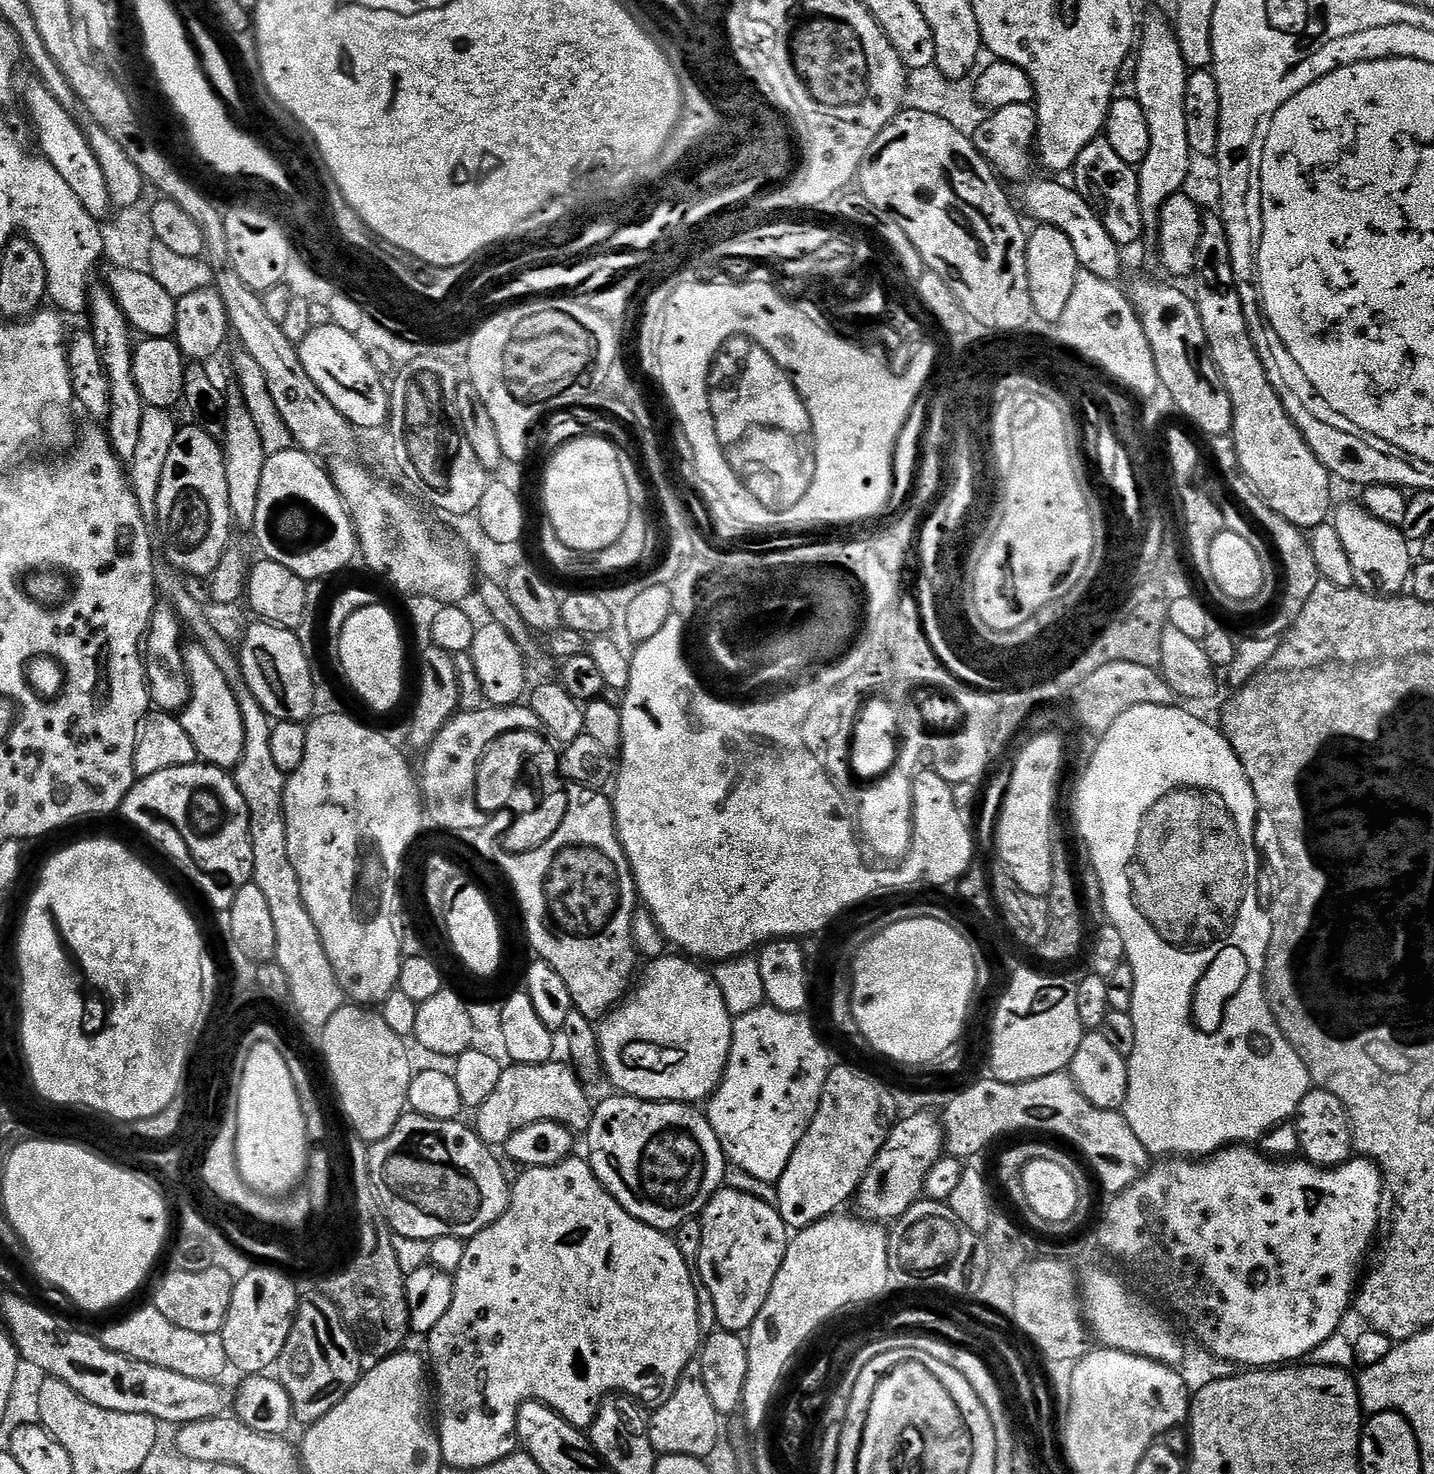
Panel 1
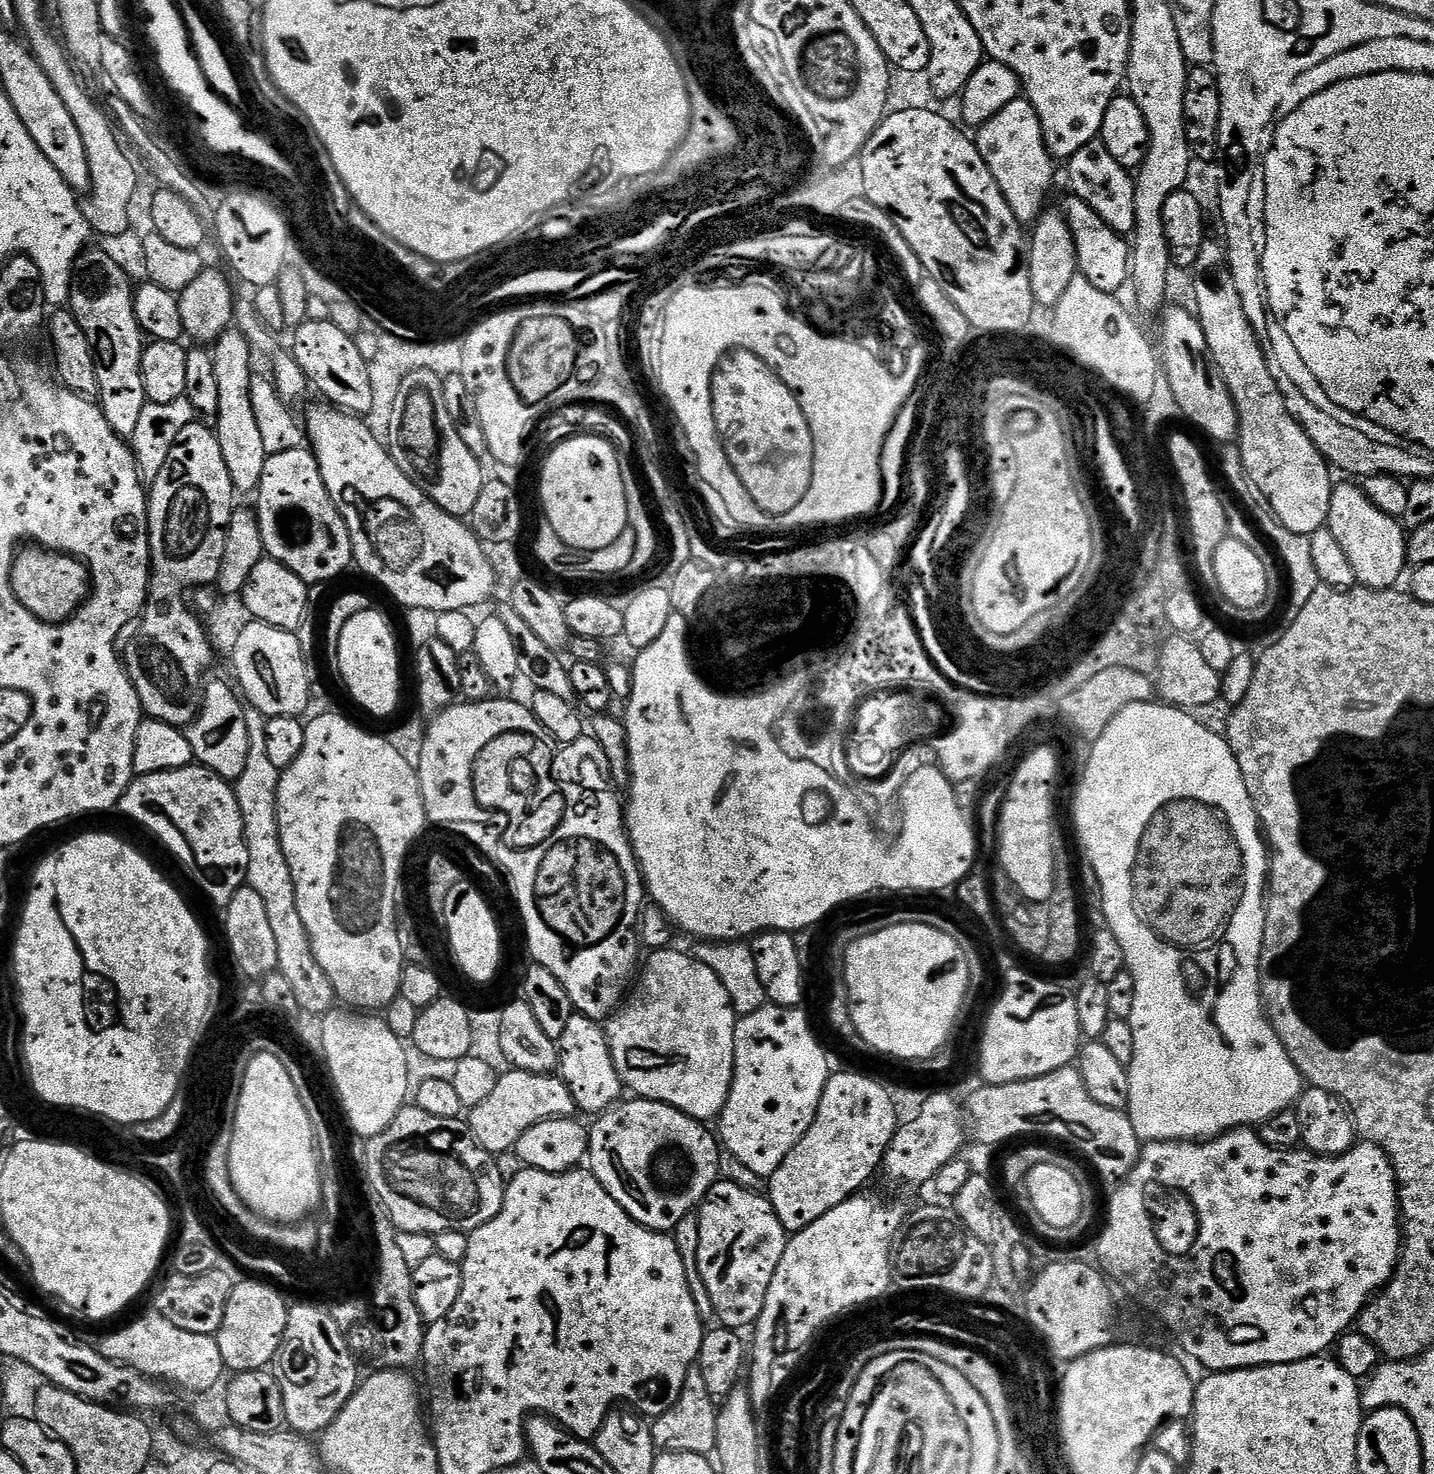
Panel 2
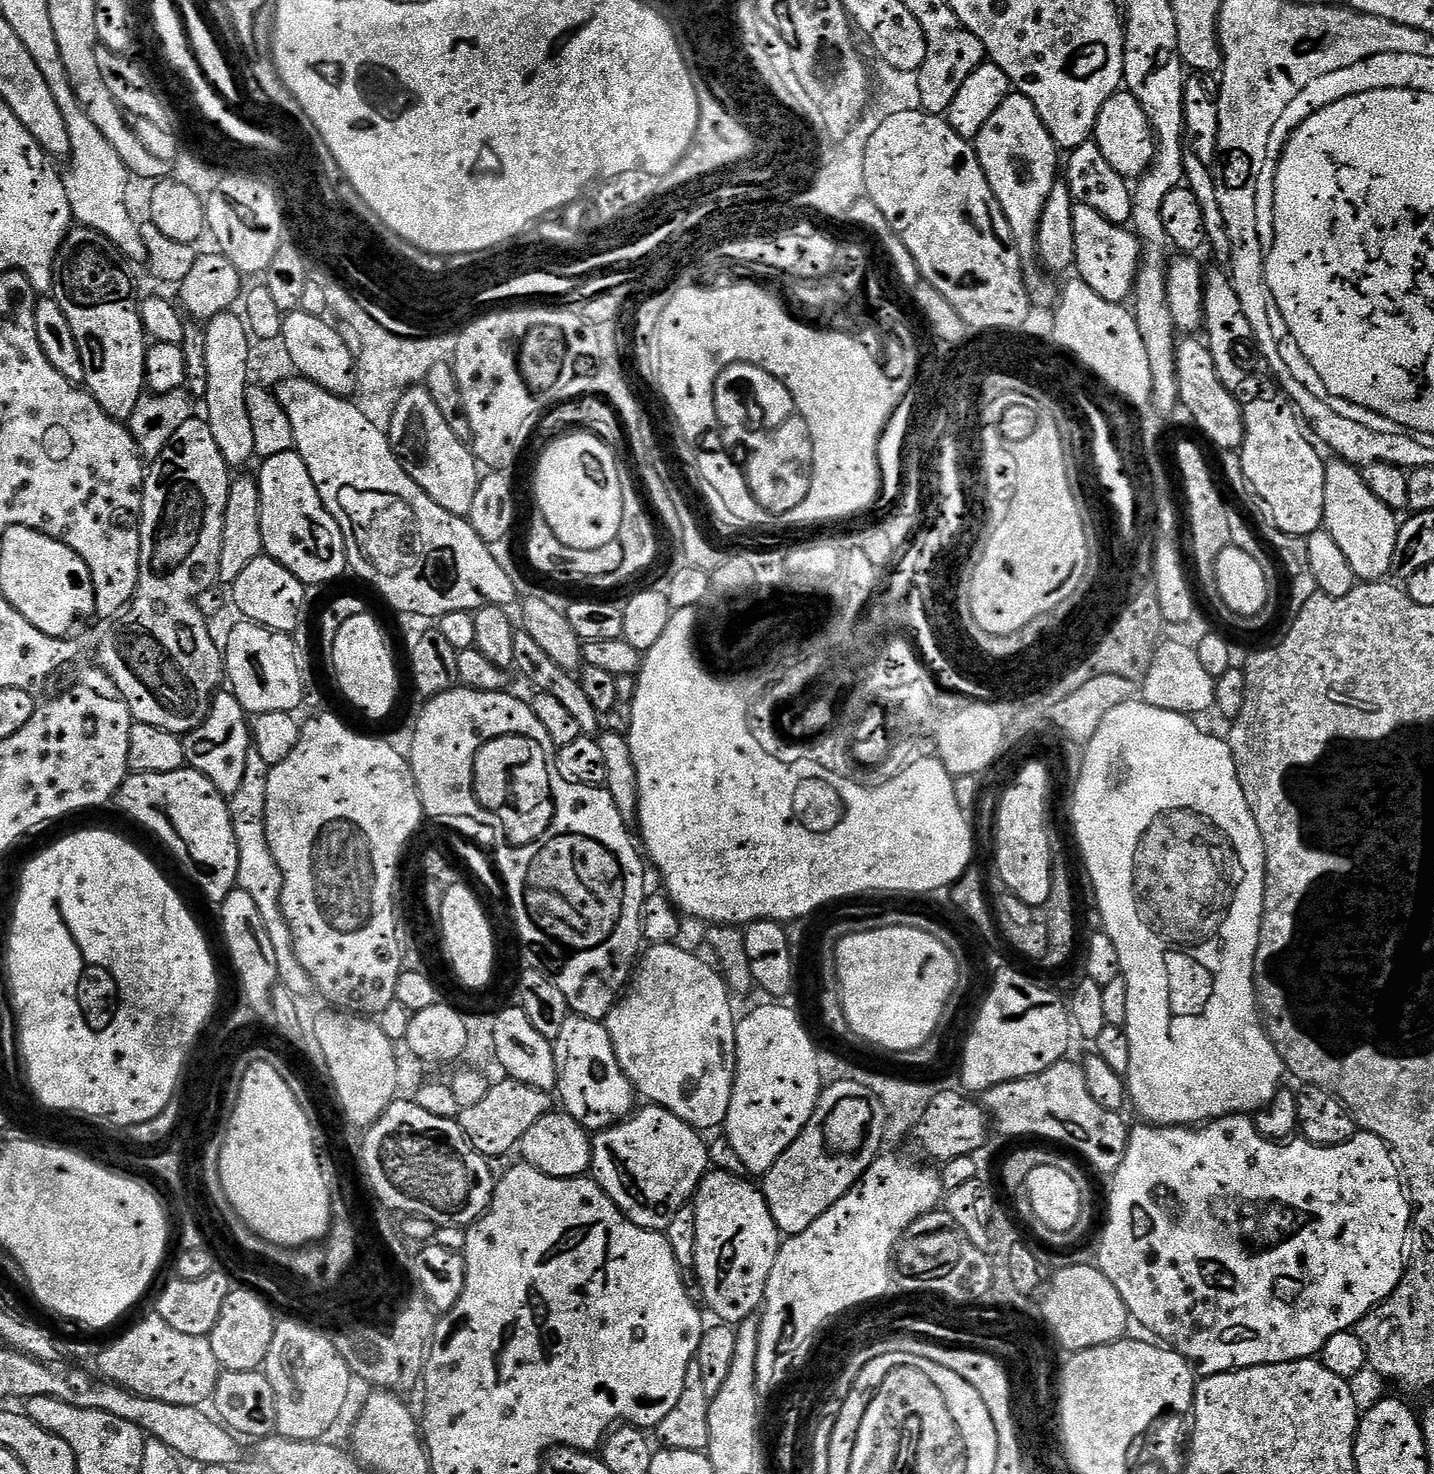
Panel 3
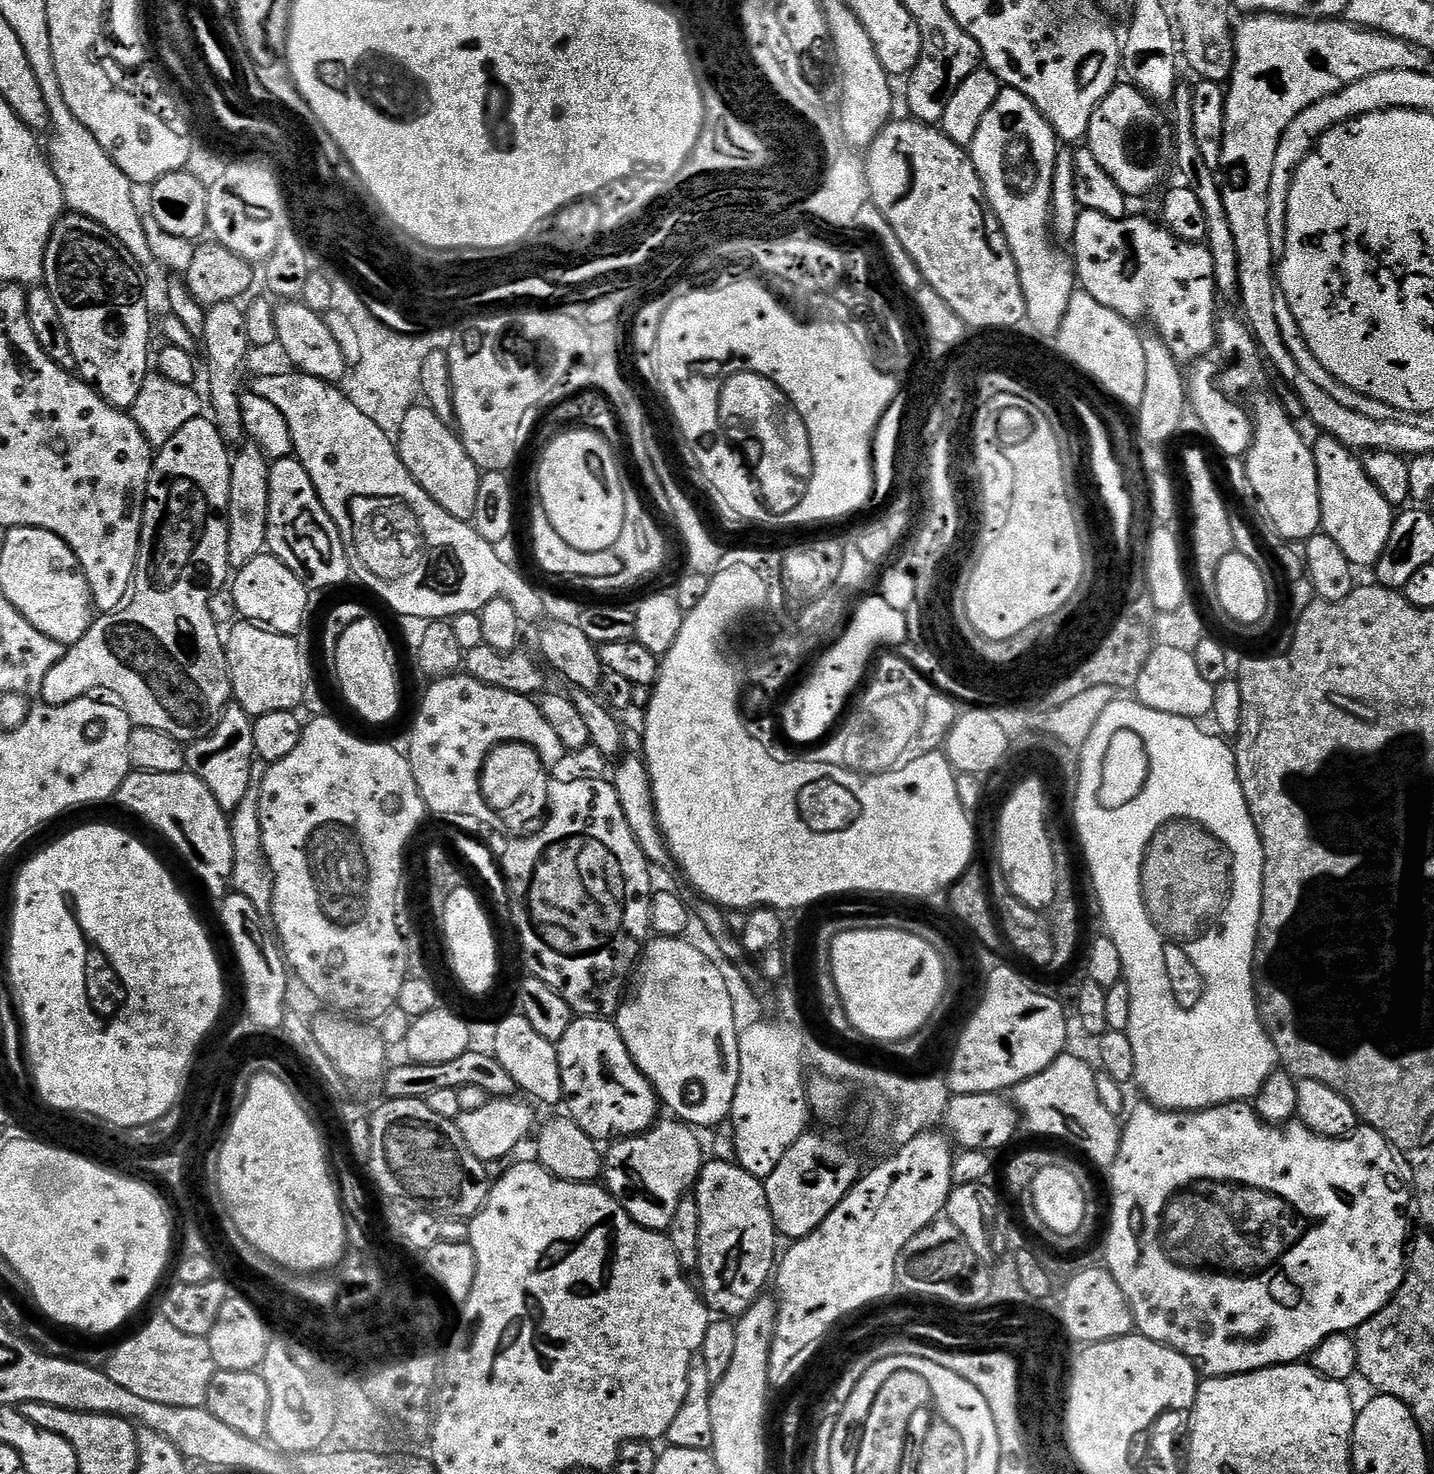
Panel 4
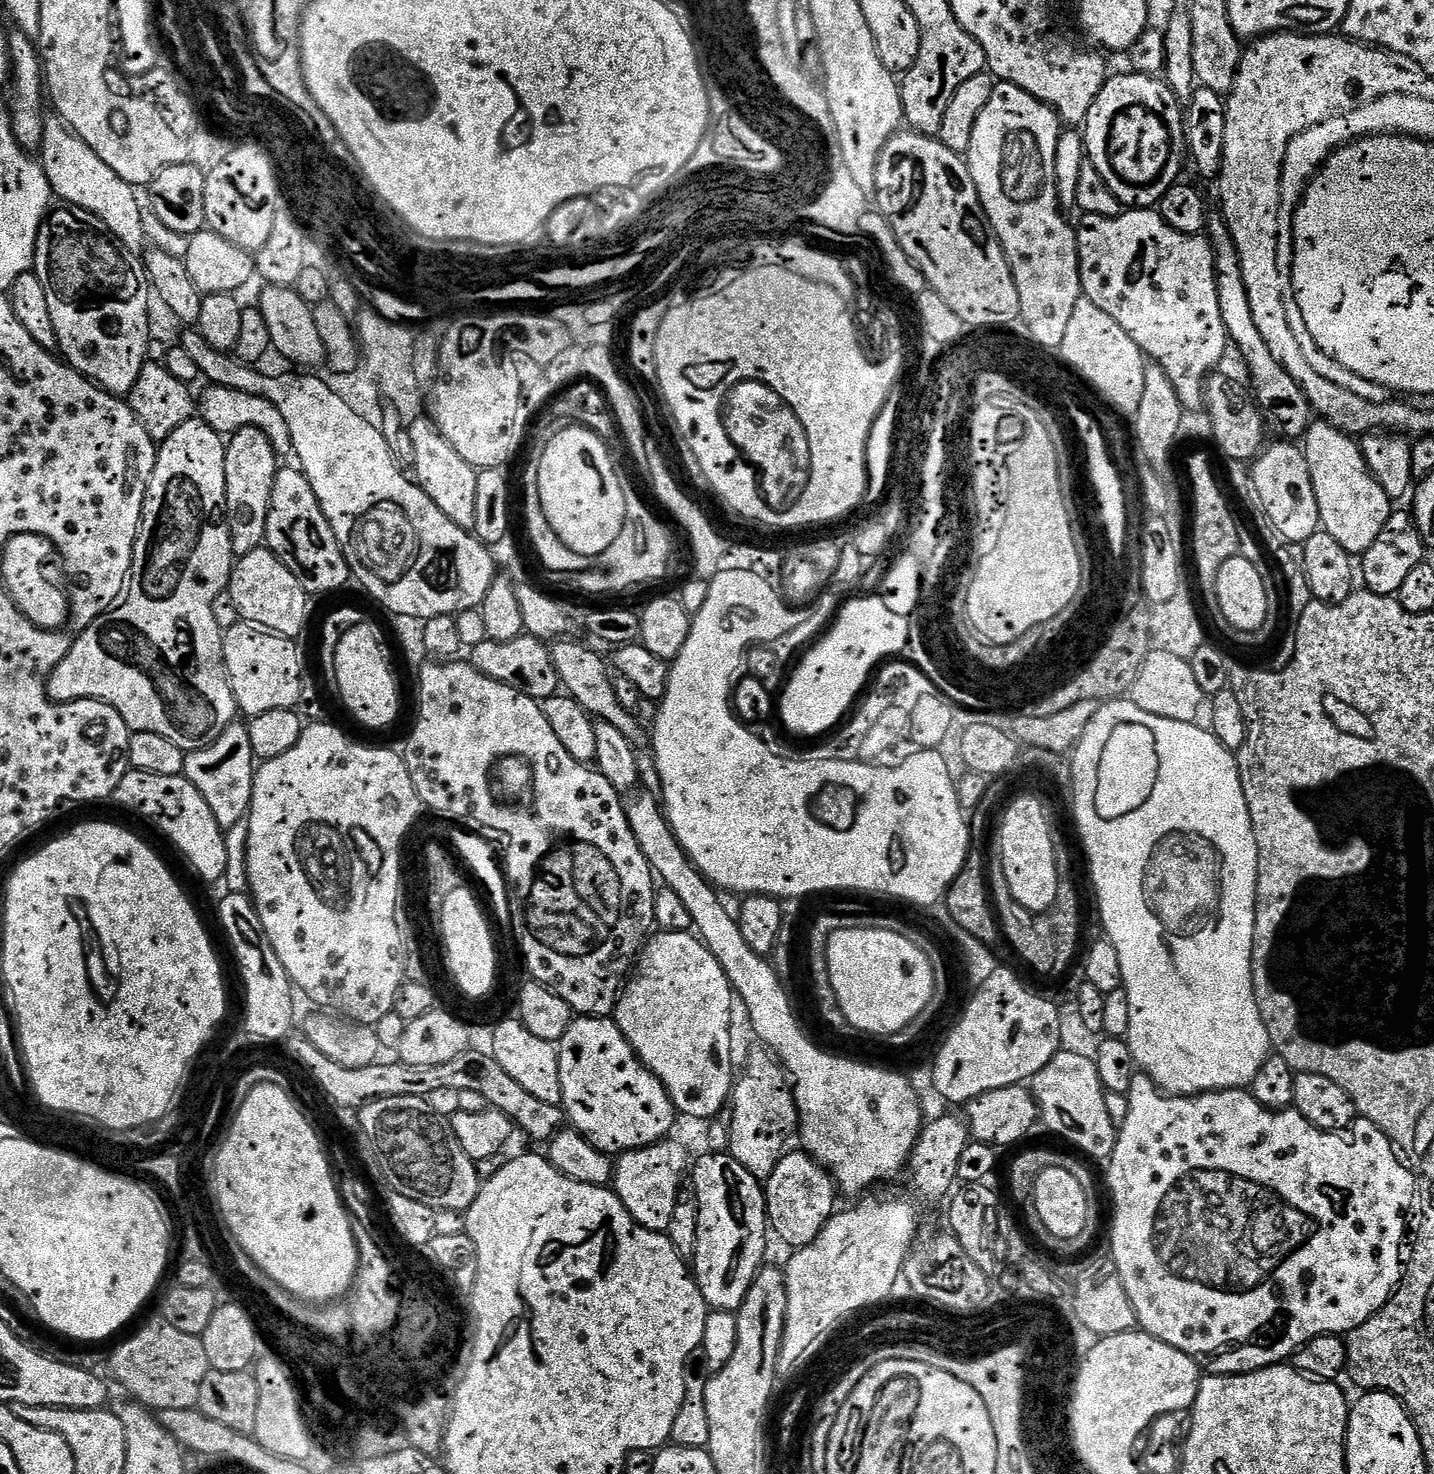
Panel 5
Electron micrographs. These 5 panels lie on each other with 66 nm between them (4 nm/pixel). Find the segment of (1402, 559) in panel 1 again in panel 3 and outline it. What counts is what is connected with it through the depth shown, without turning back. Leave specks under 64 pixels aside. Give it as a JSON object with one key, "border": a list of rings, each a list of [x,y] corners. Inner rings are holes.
{"border":[[[1332,458],[1324,465],[1326,470],[1326,506],[1324,507],[1323,531],[1338,542],[1342,554],[1350,561],[1357,581],[1380,582],[1384,575],[1392,572],[1394,550],[1398,542],[1400,524],[1397,513],[1374,498],[1370,486],[1366,486],[1364,473],[1357,465],[1348,464],[1339,458]]]}

